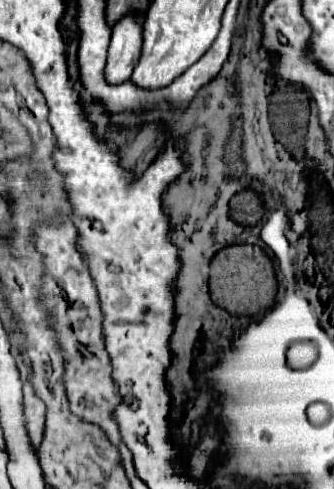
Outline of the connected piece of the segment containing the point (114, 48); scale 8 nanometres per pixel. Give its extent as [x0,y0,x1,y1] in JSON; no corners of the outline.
[105,18,143,84]

